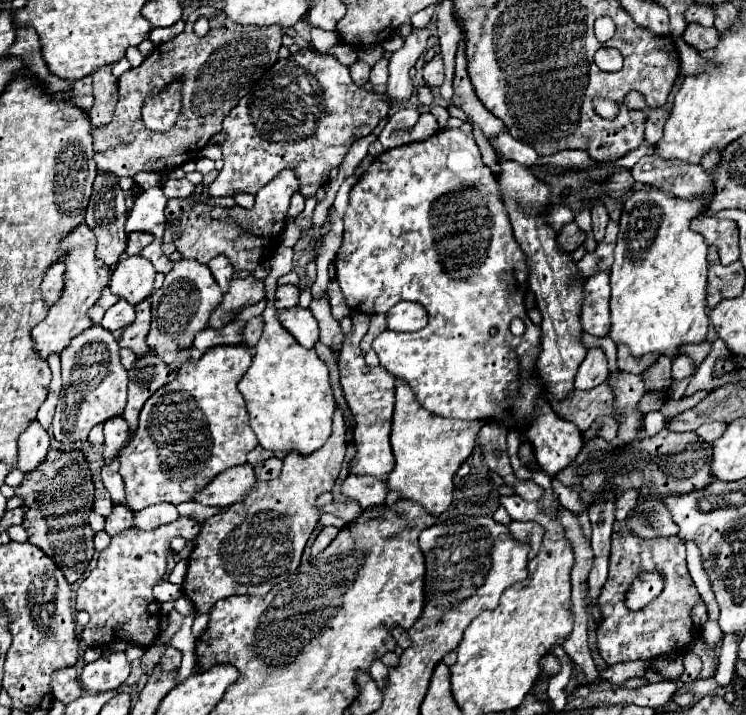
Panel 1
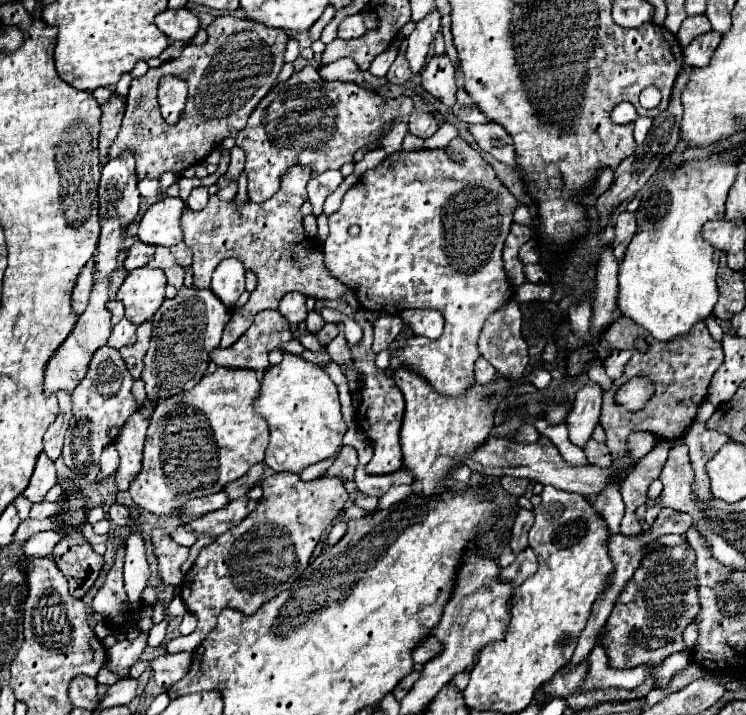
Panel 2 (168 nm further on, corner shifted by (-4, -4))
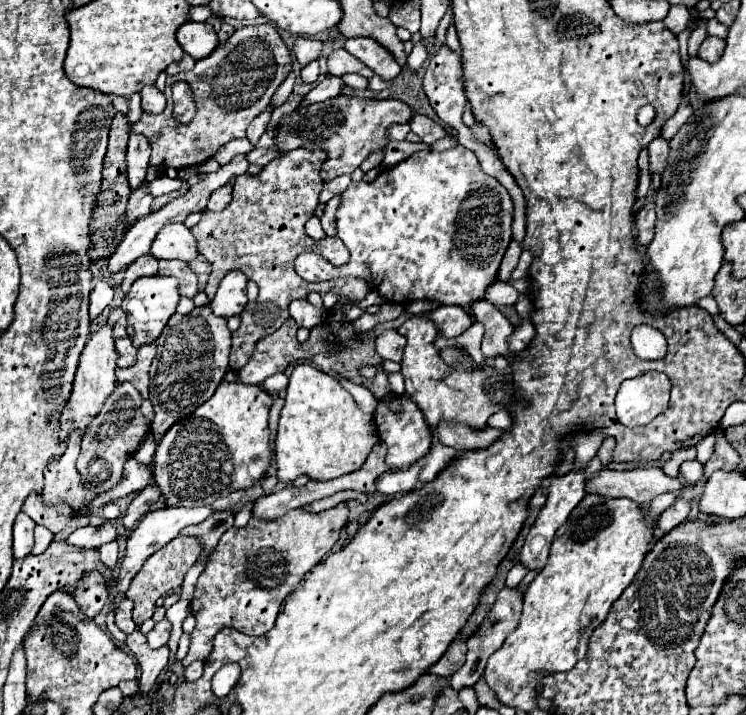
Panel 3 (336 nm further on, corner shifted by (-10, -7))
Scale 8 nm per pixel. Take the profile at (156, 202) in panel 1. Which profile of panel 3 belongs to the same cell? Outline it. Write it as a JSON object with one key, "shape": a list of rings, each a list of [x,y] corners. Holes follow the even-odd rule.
{"shape":[[[176,222],[176,224],[166,224],[166,228],[158,232],[158,236],[152,242],[150,254],[158,260],[178,258],[178,260],[190,262],[196,258],[198,250],[190,228],[186,228],[182,222]]]}

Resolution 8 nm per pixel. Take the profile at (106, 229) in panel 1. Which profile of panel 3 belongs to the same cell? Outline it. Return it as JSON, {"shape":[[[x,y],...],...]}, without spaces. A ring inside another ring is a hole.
{"shape":[[[132,134],[128,140],[126,150],[126,172],[128,172],[128,184],[132,190],[140,188],[146,182],[146,170],[148,170],[148,158],[150,158],[150,144],[144,136]]]}

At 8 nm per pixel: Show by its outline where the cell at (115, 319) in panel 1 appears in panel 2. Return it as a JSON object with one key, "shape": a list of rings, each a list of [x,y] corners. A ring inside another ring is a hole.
{"shape":[[[122,319],[118,325],[114,325],[108,345],[120,349],[120,347],[130,347],[132,343],[136,343],[136,327],[128,319]]]}

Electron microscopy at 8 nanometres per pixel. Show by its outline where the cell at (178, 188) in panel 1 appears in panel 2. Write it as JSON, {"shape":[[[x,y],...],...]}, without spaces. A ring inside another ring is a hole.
{"shape":[[[196,187],[196,189],[192,189],[192,193],[190,193],[190,197],[188,197],[188,207],[190,207],[192,211],[200,211],[200,209],[206,207],[208,199],[210,199],[208,187]]]}

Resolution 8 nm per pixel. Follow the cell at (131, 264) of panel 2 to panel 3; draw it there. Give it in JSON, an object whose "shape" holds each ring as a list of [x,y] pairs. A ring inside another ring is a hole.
{"shape":[[[150,254],[140,256],[132,264],[128,264],[126,274],[124,274],[124,282],[122,282],[122,290],[128,292],[136,278],[140,278],[140,276],[154,276],[156,270],[158,270],[158,260],[154,260],[154,256],[150,256]]]}

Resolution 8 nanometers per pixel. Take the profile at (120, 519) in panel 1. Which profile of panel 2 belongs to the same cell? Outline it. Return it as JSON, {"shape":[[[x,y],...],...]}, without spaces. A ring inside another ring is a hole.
{"shape":[[[114,503],[114,505],[110,505],[110,509],[108,509],[108,519],[110,519],[114,525],[122,527],[122,525],[126,525],[126,523],[128,523],[130,513],[128,513],[128,509],[126,509],[124,505]]]}

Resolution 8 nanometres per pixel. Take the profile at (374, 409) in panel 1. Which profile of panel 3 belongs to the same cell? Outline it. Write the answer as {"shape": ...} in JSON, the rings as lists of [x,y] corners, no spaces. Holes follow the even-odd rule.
{"shape":[[[398,396],[402,408],[400,412],[394,412],[390,410],[388,406],[388,400],[380,400],[378,402],[378,408],[374,412],[374,422],[376,422],[376,430],[378,430],[378,438],[388,446],[388,454],[386,454],[386,464],[390,468],[396,468],[396,470],[402,470],[402,468],[408,468],[410,464],[414,464],[416,460],[420,460],[424,454],[428,454],[430,450],[430,430],[426,426],[426,420],[422,416],[422,412],[418,412],[416,404],[406,396]]]}

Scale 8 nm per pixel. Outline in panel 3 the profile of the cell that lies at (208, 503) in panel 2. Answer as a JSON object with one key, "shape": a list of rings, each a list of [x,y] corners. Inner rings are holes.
{"shape":[[[166,506],[166,508],[160,508],[160,510],[152,510],[148,512],[140,524],[134,528],[134,532],[130,534],[128,538],[128,546],[126,546],[126,556],[122,560],[122,568],[120,568],[120,574],[118,574],[118,588],[120,592],[126,592],[128,586],[130,586],[130,580],[134,578],[134,574],[142,568],[144,560],[154,554],[158,548],[162,548],[164,544],[168,544],[172,538],[176,538],[180,534],[180,530],[184,526],[190,526],[190,524],[200,524],[202,520],[206,520],[208,516],[212,516],[214,510],[212,508],[206,508],[206,506],[200,506],[200,508],[176,508],[176,506]]]}

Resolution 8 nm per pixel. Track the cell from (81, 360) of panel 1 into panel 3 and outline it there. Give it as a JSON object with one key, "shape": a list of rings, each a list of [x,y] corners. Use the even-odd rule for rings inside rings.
{"shape":[[[116,382],[114,392],[106,398],[102,406],[102,412],[98,412],[98,416],[94,416],[94,420],[86,428],[76,466],[90,492],[100,494],[100,492],[110,490],[122,476],[124,462],[134,454],[142,438],[148,434],[150,422],[142,416],[140,404],[142,404],[142,396],[136,392],[134,384]]]}

